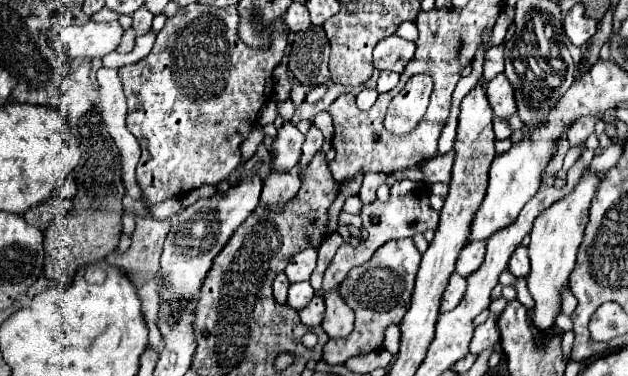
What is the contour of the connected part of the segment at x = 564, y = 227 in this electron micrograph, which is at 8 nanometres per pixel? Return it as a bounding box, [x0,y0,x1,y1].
[526,171,600,333]

